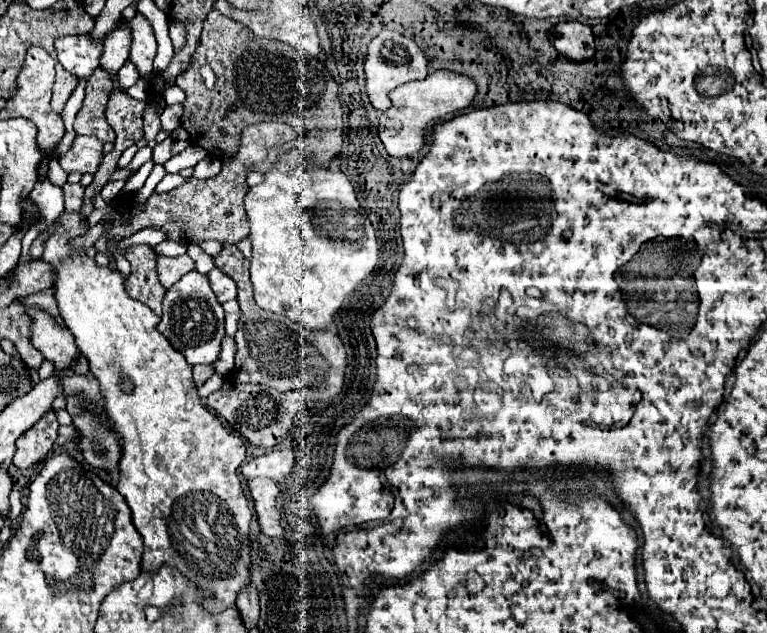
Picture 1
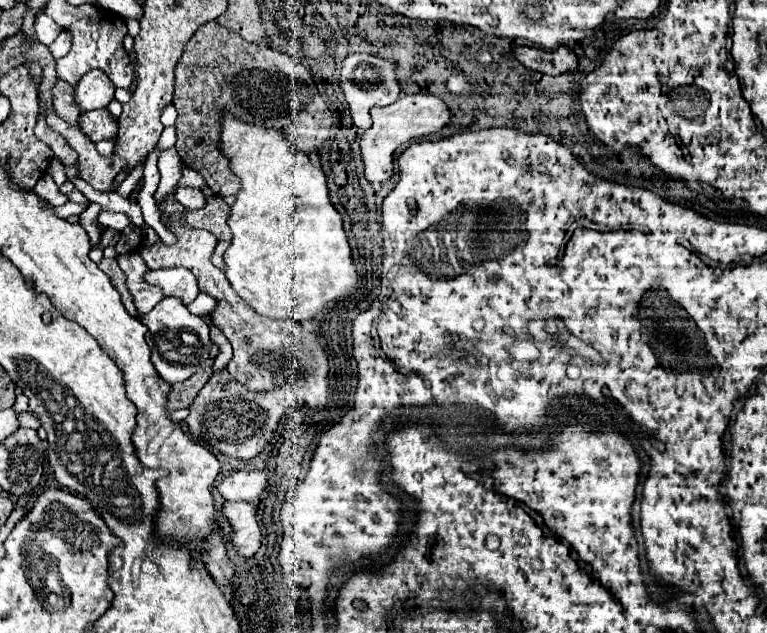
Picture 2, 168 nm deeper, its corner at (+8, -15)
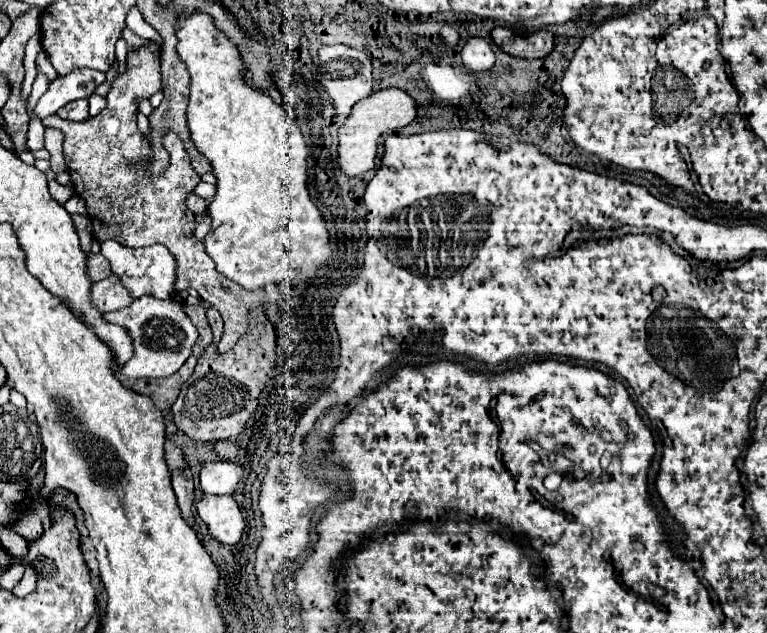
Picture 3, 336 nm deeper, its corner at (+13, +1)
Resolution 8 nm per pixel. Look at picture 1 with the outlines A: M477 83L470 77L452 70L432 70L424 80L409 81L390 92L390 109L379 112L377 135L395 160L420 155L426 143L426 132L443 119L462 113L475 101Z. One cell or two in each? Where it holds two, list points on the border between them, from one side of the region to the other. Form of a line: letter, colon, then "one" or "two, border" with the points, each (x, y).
A: one

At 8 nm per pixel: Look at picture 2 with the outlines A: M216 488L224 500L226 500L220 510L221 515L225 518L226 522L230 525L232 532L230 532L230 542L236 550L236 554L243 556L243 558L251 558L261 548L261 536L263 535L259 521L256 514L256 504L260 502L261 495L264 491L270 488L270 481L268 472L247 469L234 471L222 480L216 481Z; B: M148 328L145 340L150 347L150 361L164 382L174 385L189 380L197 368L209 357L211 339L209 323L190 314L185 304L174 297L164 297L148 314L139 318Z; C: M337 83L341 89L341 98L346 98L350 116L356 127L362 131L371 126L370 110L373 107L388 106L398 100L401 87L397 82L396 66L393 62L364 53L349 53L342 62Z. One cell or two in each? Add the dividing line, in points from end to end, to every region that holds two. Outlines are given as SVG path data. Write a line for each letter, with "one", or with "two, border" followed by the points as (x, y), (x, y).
A: two, border (226, 501), (245, 501), (255, 504)
B: one
C: one

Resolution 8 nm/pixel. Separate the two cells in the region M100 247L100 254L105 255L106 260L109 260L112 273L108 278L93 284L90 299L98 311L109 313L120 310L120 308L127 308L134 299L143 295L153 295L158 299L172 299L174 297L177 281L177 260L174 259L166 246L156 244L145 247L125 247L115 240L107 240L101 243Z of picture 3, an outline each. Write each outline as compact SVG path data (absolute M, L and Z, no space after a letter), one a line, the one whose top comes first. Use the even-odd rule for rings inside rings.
M115 240L101 243L100 254L109 260L110 268L118 276L134 299L143 295L153 295L158 299L172 299L176 293L177 260L166 246L161 244L145 247L125 247Z
M111 273L108 278L94 282L90 293L94 307L102 313L109 313L120 308L127 308L133 301L133 296L126 289L118 276Z

